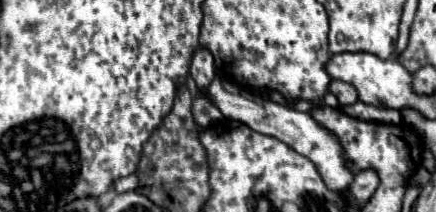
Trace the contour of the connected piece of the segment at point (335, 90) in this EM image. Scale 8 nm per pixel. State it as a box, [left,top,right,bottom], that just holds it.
[330,81,358,105]

